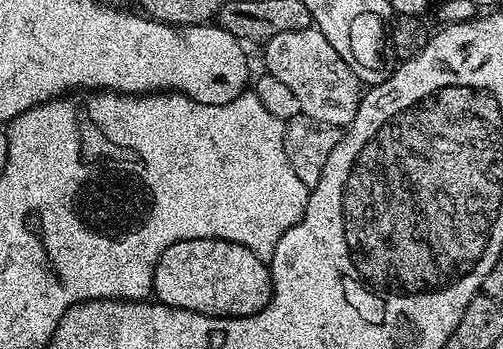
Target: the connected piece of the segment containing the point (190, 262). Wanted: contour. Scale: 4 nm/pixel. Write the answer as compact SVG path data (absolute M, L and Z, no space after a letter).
M218 238L179 240L155 264L152 297L164 306L178 306L212 318L246 318L259 313L272 295L266 259L243 244Z

